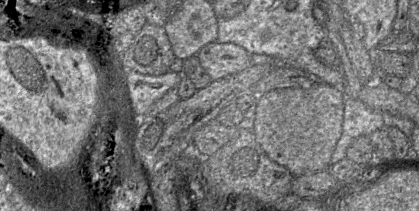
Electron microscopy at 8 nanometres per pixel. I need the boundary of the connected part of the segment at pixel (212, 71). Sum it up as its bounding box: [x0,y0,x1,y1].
[196,42,251,81]

